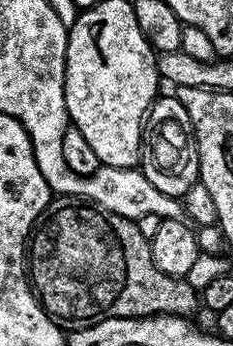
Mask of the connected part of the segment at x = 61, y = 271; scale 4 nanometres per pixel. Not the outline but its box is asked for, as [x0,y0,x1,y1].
[27,199,199,323]

